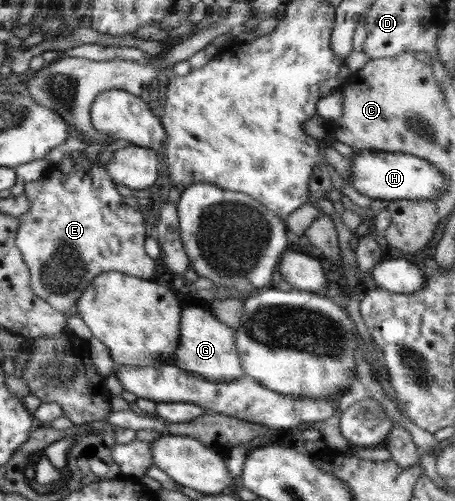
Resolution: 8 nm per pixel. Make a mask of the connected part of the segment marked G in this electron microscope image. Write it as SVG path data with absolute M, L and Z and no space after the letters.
M198 303L182 308L179 322L180 337L173 357L174 366L210 381L222 382L244 376L235 346L235 328L218 321L209 308Z

